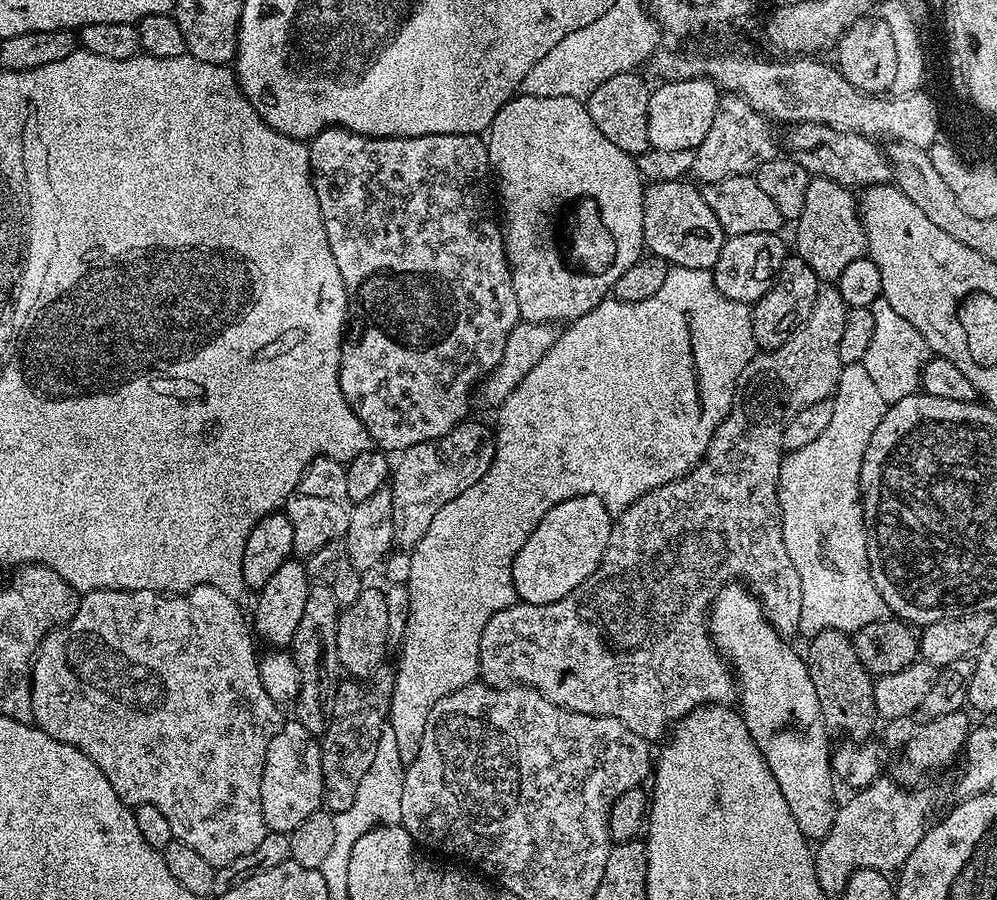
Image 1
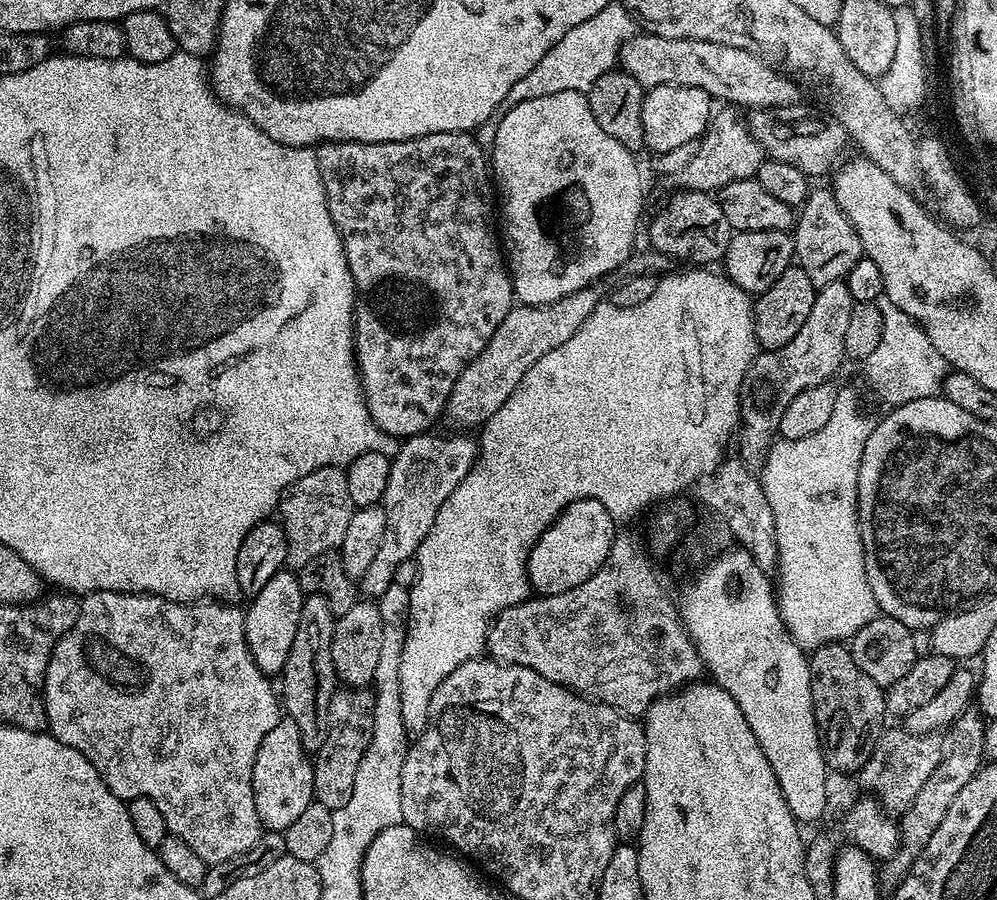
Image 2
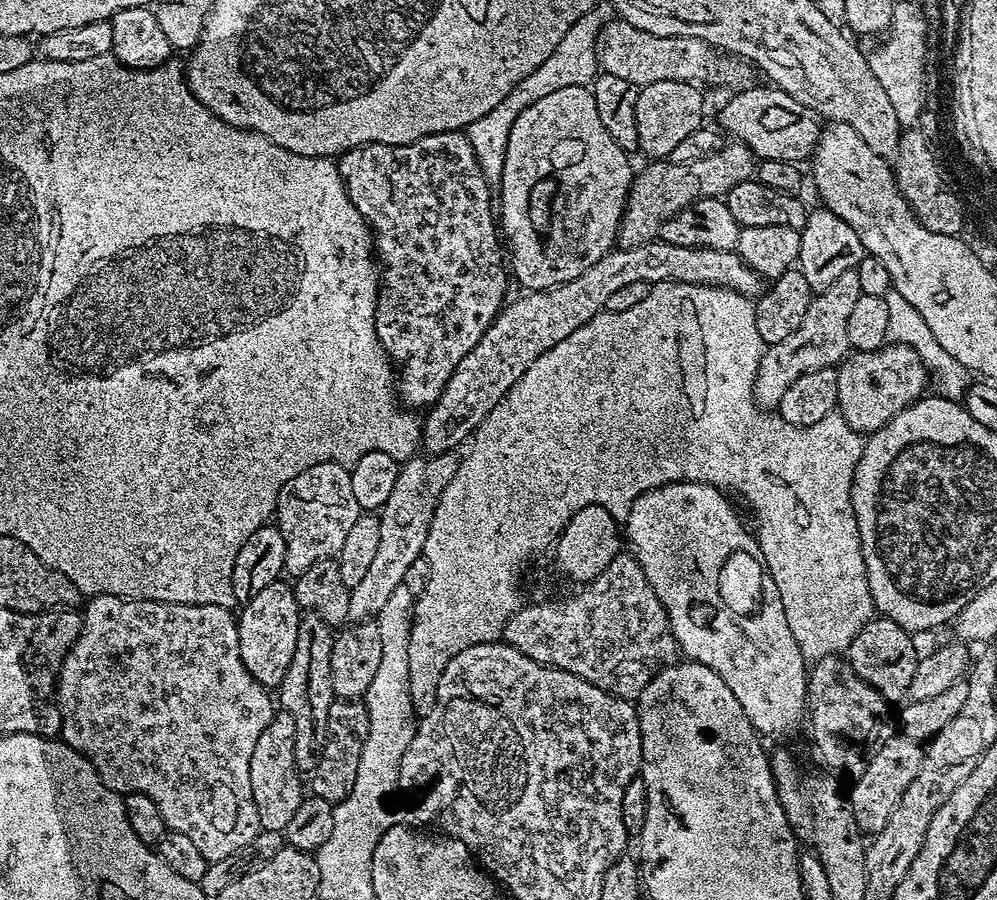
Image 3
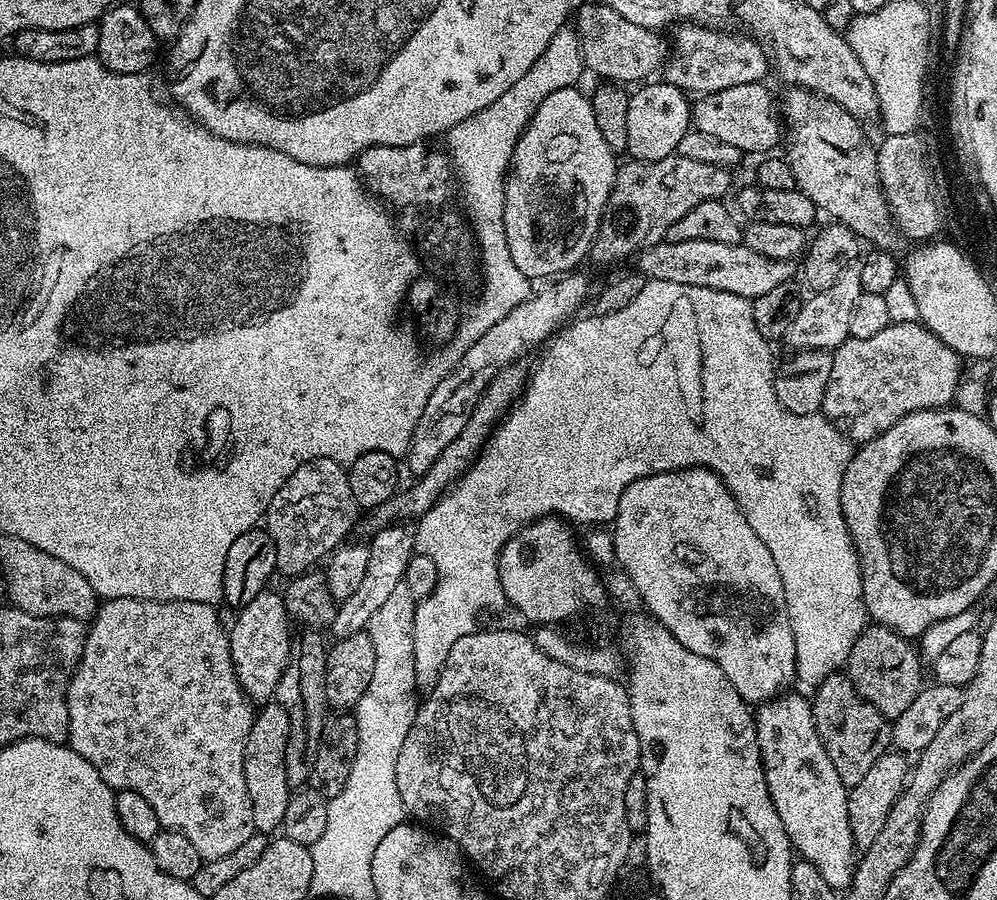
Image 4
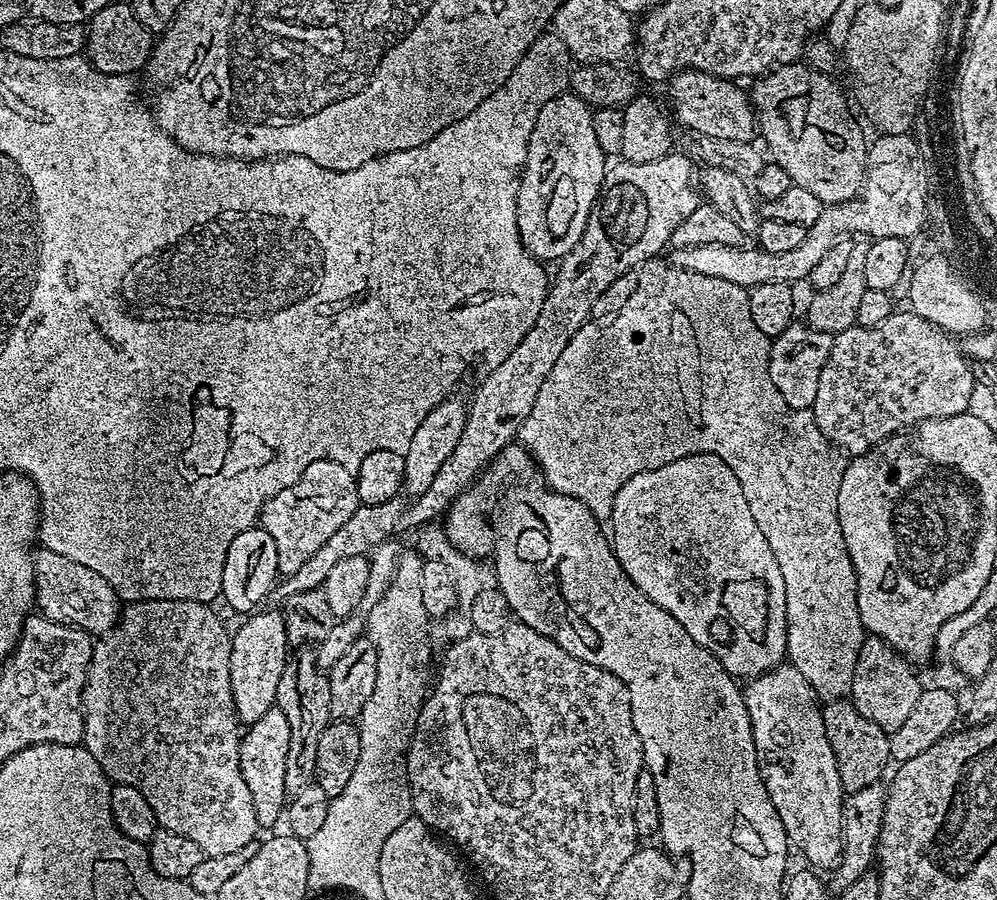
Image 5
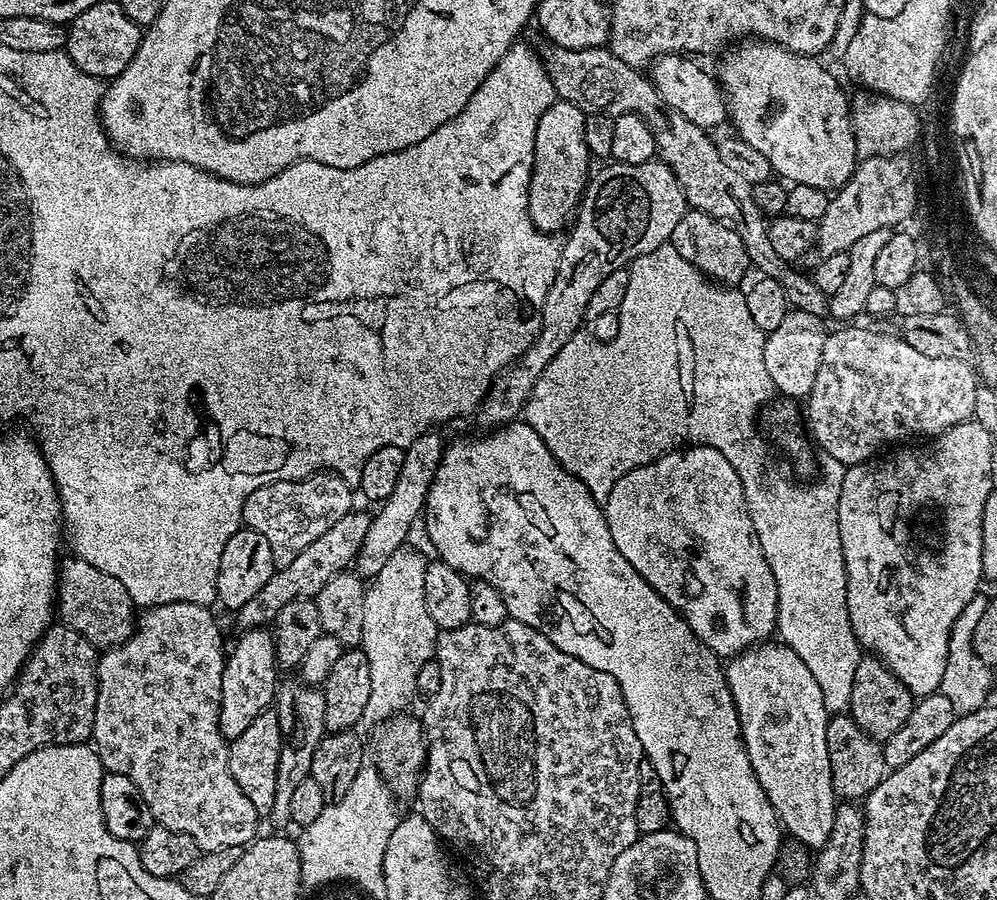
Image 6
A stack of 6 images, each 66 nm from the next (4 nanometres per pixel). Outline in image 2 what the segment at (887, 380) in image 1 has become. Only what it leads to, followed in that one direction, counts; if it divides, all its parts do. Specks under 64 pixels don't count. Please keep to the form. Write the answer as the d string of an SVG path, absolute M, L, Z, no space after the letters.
M880 295L875 304L882 314L882 337L863 367L873 392L892 408L918 398L941 395L943 381L950 371L948 360L935 349L920 324L895 306L888 295Z

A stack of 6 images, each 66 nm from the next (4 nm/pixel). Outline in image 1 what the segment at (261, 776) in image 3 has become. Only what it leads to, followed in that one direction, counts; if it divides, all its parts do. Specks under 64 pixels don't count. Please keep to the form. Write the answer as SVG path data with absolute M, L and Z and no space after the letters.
M295 718L285 719L278 734L270 738L270 746L266 746L266 762L262 770L262 818L270 832L292 832L298 822L306 822L310 814L321 811L324 802L324 783L322 782L322 758L317 737L302 726L302 722Z

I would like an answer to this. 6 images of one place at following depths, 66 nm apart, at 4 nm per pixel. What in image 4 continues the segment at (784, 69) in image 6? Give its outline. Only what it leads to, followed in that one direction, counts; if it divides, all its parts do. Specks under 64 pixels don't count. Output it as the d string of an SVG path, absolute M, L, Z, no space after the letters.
M795 86L787 89L788 93L782 100L782 116L788 119L792 127L792 141L788 144L786 159L790 170L794 170L796 187L805 192L816 203L817 209L822 210L833 221L849 226L856 224L880 224L889 215L888 204L884 201L884 191L878 178L876 165L876 148L868 141L864 133L865 125L856 117L851 116L842 106L824 96L808 92L805 88Z

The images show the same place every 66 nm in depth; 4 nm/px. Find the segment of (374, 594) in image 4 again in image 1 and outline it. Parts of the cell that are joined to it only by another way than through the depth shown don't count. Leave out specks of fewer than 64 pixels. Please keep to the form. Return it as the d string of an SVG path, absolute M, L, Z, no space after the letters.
M473 418L464 419L450 434L430 442L418 442L418 446L410 446L405 452L395 457L394 467L390 472L390 491L392 509L394 510L393 545L400 550L411 550L418 542L422 542L422 534L430 530L430 522L434 522L434 514L450 502L450 498L458 498L462 490L474 486L486 470L490 470L492 459L496 453L496 438L491 427L479 424Z

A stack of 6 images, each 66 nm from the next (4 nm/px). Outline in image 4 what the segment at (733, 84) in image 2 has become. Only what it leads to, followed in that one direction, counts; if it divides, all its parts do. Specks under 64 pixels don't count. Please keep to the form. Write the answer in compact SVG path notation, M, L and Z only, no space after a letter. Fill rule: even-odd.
M586 2L574 13L574 31L580 38L580 53L584 59L585 69L596 76L605 76L605 81L619 82L628 86L631 80L644 82L652 71L665 63L664 42L661 33L651 28L634 26L618 14L618 10L610 10L603 2ZM576 20L576 24L575 24ZM648 76L648 77L647 77ZM621 80L621 81L620 81Z

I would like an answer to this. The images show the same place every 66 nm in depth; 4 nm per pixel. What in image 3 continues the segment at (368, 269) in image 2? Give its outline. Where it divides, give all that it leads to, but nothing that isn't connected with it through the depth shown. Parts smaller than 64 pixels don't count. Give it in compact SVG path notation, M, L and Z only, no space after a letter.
M463 131L430 134L409 144L363 144L361 148L352 148L349 152L340 153L338 169L350 202L368 225L374 241L374 260L378 265L376 340L384 348L385 356L394 365L394 388L399 399L409 409L427 409L442 394L446 382L450 382L450 374L454 374L458 362L462 362L462 358L466 358L466 354L470 354L470 350L478 346L482 334L486 334L492 320L506 303L504 290L510 276L506 271L506 260L502 255L502 240L498 235L497 221L494 219L494 198L493 195L491 198L488 194L490 182L485 179L484 172L481 171L480 163L474 154L474 148L470 146L468 137Z

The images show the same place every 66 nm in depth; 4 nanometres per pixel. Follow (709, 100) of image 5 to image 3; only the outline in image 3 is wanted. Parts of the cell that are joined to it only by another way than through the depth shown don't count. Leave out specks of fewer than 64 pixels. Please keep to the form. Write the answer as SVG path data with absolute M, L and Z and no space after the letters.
M744 86L720 108L720 124L729 132L733 141L745 144L752 155L760 160L778 158L804 162L812 155L822 131L821 117L811 112L802 102L790 98L775 86L752 88Z

